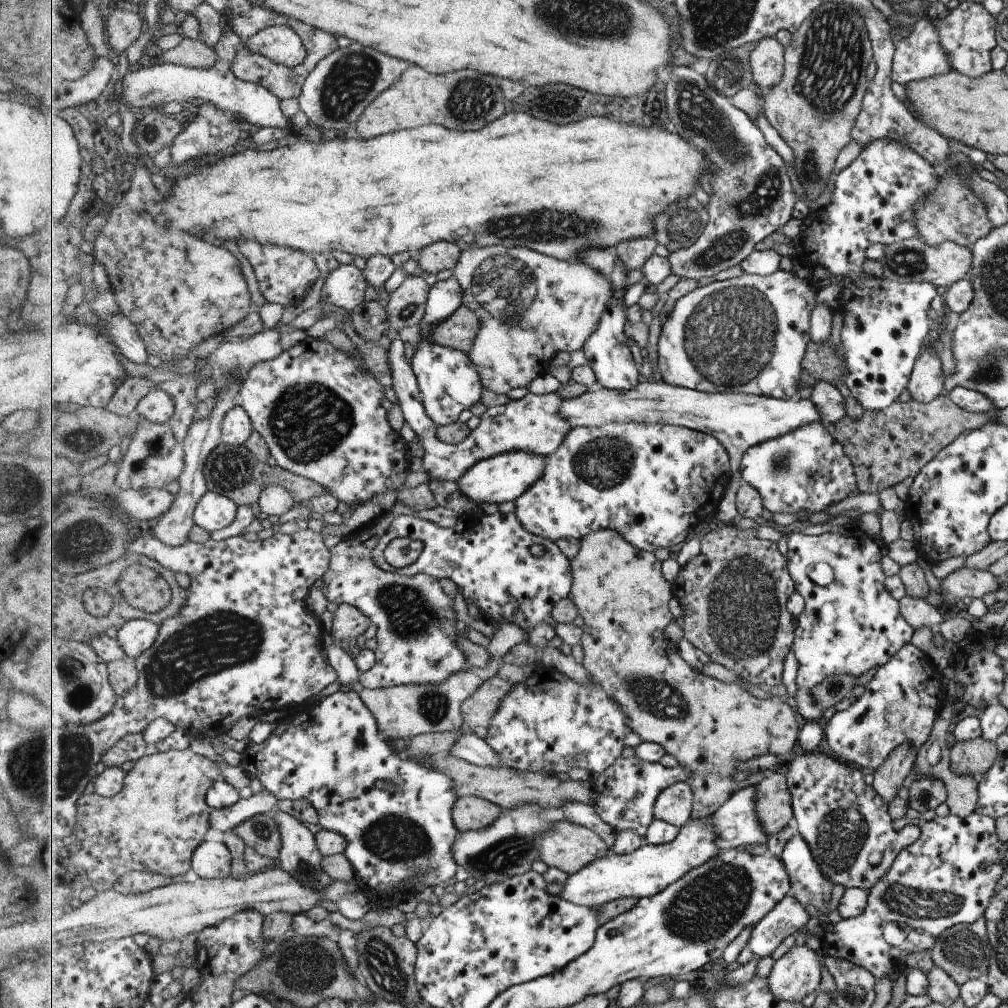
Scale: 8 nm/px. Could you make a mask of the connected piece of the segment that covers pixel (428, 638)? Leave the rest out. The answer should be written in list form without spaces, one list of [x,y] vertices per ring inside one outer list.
[[[397,502],[396,505],[388,512],[383,513],[376,521],[362,526],[353,534],[348,535],[337,546],[330,549],[332,559],[329,570],[325,573],[320,585],[327,596],[328,600],[337,605],[349,603],[356,605],[367,616],[372,617],[372,624],[376,625],[378,647],[375,652],[377,655],[377,664],[367,672],[360,673],[360,687],[370,689],[379,687],[396,687],[404,684],[437,684],[447,680],[450,676],[470,668],[466,654],[458,645],[464,632],[455,629],[455,610],[453,610],[453,598],[449,598],[443,588],[439,586],[439,579],[427,573],[408,577],[400,575],[397,572],[384,571],[379,568],[373,560],[373,549],[379,544],[379,539],[389,530],[393,521],[401,515],[418,516],[426,521],[438,524],[443,528],[453,528],[457,526],[460,517],[457,512],[448,507],[435,507],[427,510],[413,510],[403,503]]]

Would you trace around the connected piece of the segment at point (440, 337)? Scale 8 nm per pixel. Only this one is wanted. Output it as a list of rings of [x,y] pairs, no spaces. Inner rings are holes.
[[[463,305],[455,314],[436,327],[428,335],[428,339],[441,346],[470,353],[481,327],[482,322],[477,313]]]

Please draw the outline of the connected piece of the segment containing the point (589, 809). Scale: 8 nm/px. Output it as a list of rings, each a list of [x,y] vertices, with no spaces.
[[[569,801],[568,803],[563,803],[561,809],[564,812],[565,820],[574,825],[593,829],[612,848],[616,841],[617,832],[599,816],[593,804]]]

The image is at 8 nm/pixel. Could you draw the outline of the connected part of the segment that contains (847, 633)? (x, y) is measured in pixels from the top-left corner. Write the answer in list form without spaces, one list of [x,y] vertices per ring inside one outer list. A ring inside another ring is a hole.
[[[856,523],[844,534],[825,532],[807,536],[797,529],[791,529],[787,536],[788,567],[793,580],[796,580],[796,590],[805,602],[805,607],[798,616],[797,638],[792,646],[795,658],[799,662],[799,671],[796,679],[797,692],[791,702],[795,710],[808,722],[818,721],[822,716],[822,710],[809,694],[818,682],[829,675],[858,677],[871,668],[876,669],[884,665],[903,645],[909,643],[914,628],[911,628],[898,613],[898,600],[895,600],[884,587],[886,576],[879,564],[884,549],[875,539],[866,536]],[[817,562],[825,562],[833,571],[833,580],[825,586],[817,585],[809,579],[809,570]]]

